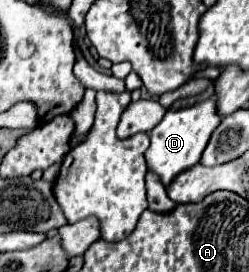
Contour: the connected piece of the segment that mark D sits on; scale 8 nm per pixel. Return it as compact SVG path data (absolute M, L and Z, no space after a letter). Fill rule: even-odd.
M217 96L189 106L181 110L167 110L163 120L151 130L151 146L145 152L147 166L161 178L163 184L169 184L179 172L195 166L201 160L201 154L213 134L213 130L221 124L221 116L217 112Z

